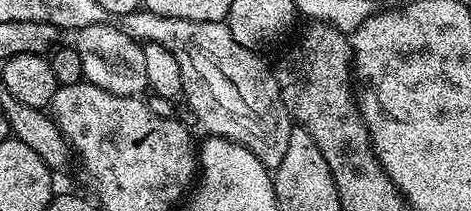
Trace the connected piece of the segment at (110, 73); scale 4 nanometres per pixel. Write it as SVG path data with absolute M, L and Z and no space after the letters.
M105 21L80 29L75 37L74 48L80 55L83 78L91 85L117 97L138 97L149 88L143 44L133 34Z

